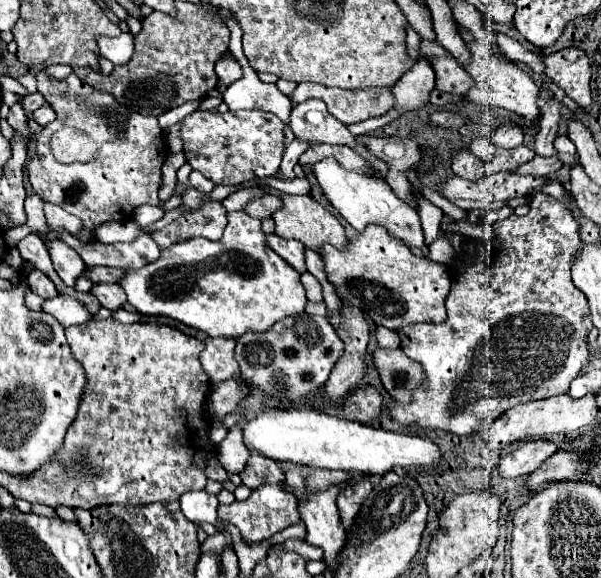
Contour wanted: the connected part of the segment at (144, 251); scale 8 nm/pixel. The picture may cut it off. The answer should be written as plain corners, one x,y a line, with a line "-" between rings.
49,227
49,231
55,231
65,243
69,243
69,247
73,247
81,255
81,259
85,261
85,265
107,265
107,267
121,267
121,269
129,269
129,267
131,269
137,269
137,267
143,267
143,265
155,261
159,257
159,253
161,253
161,247
157,243
153,243
153,237
149,233
137,237
133,243
105,245
105,243
95,241
93,245
81,245
73,235
65,233
65,229
53,229
53,227

